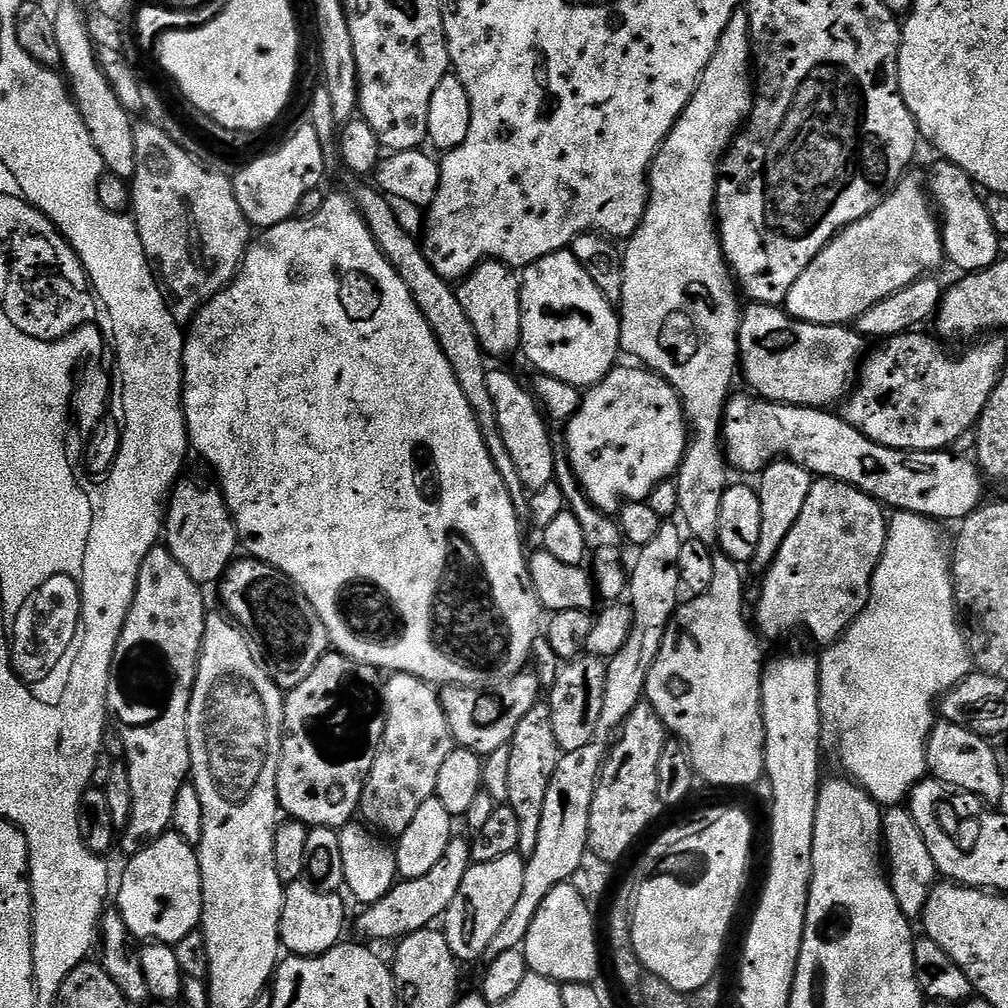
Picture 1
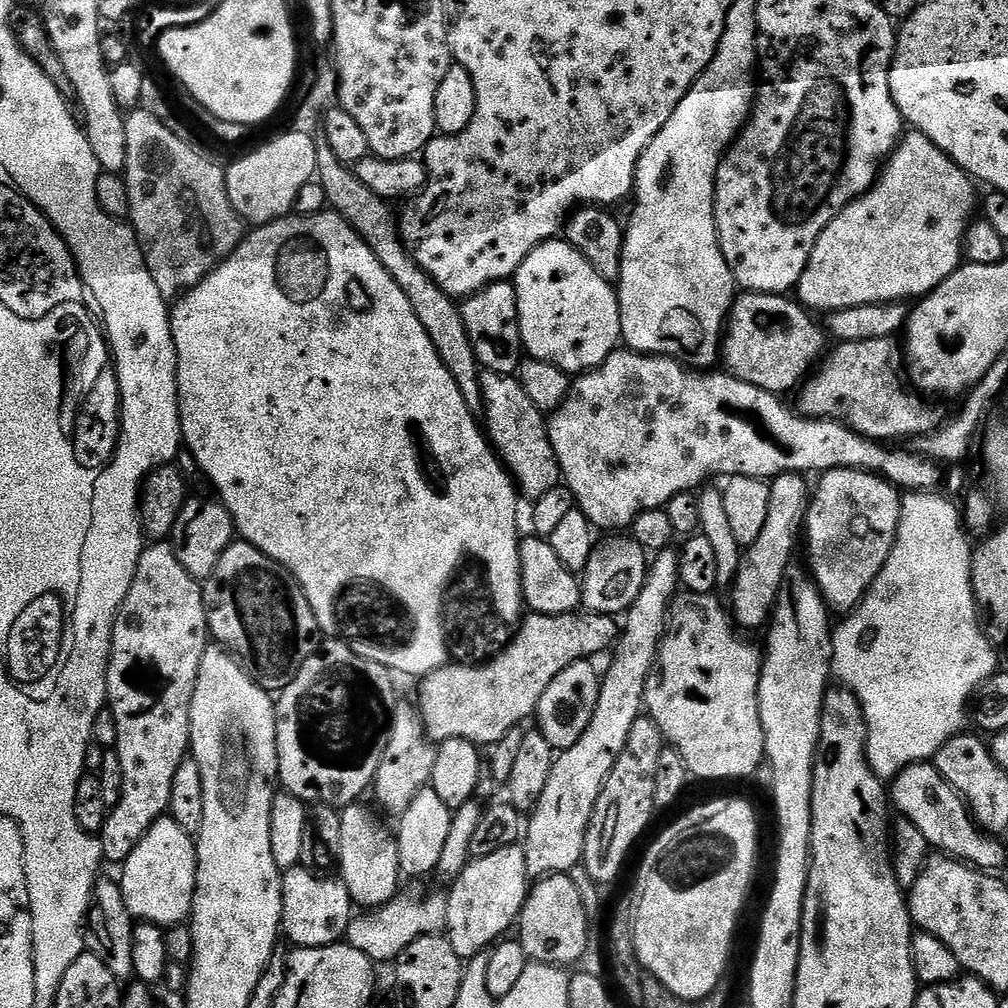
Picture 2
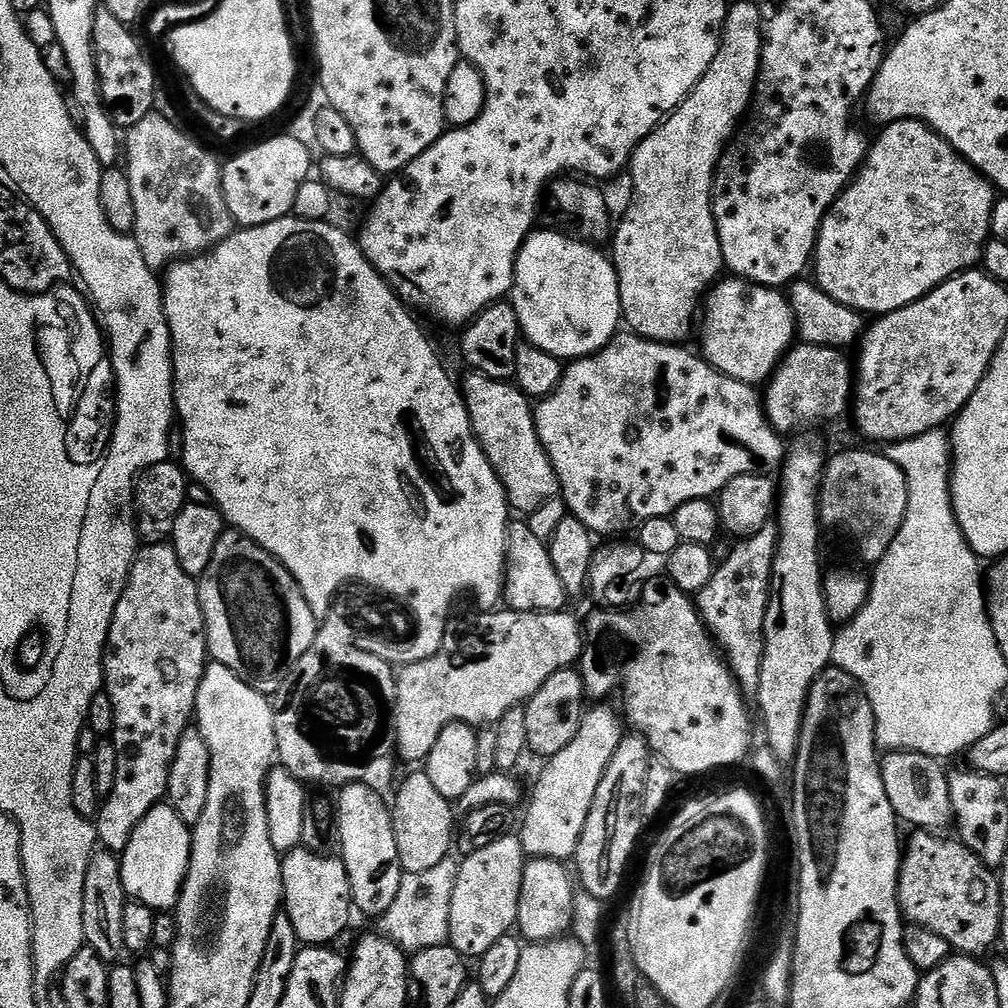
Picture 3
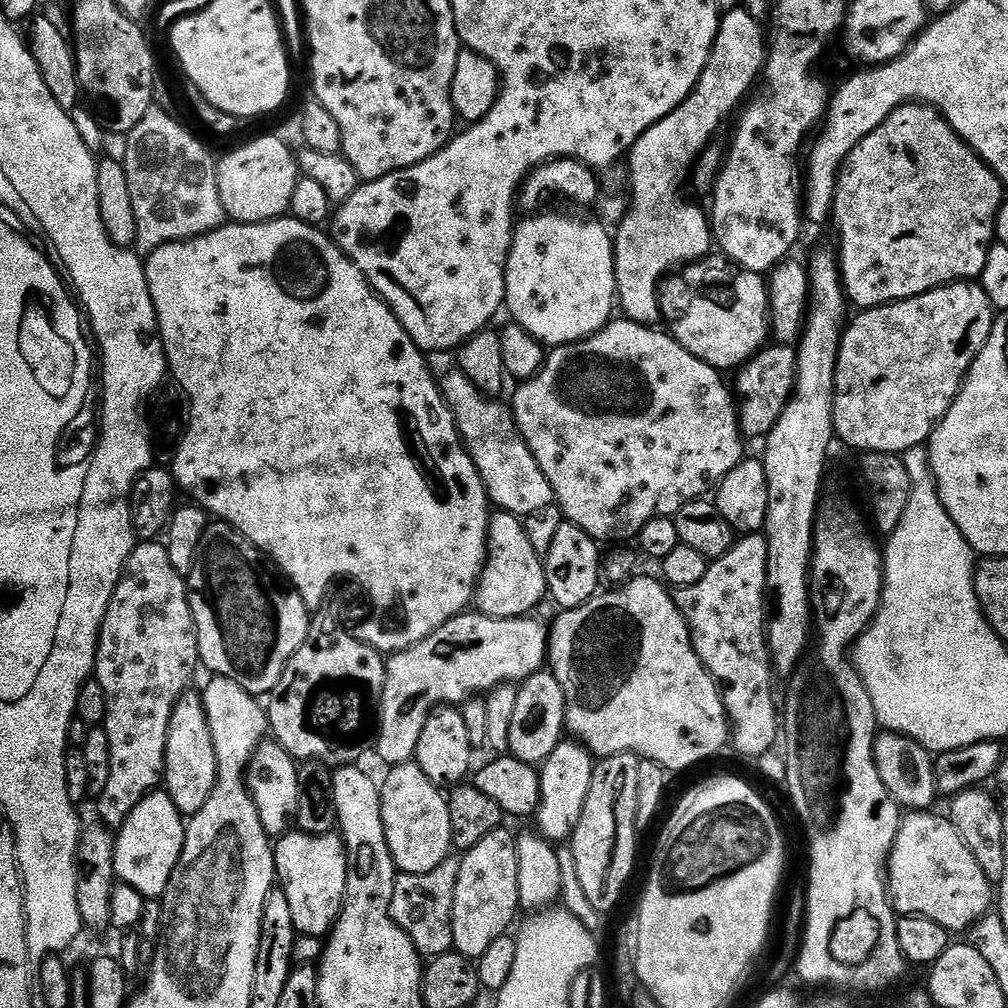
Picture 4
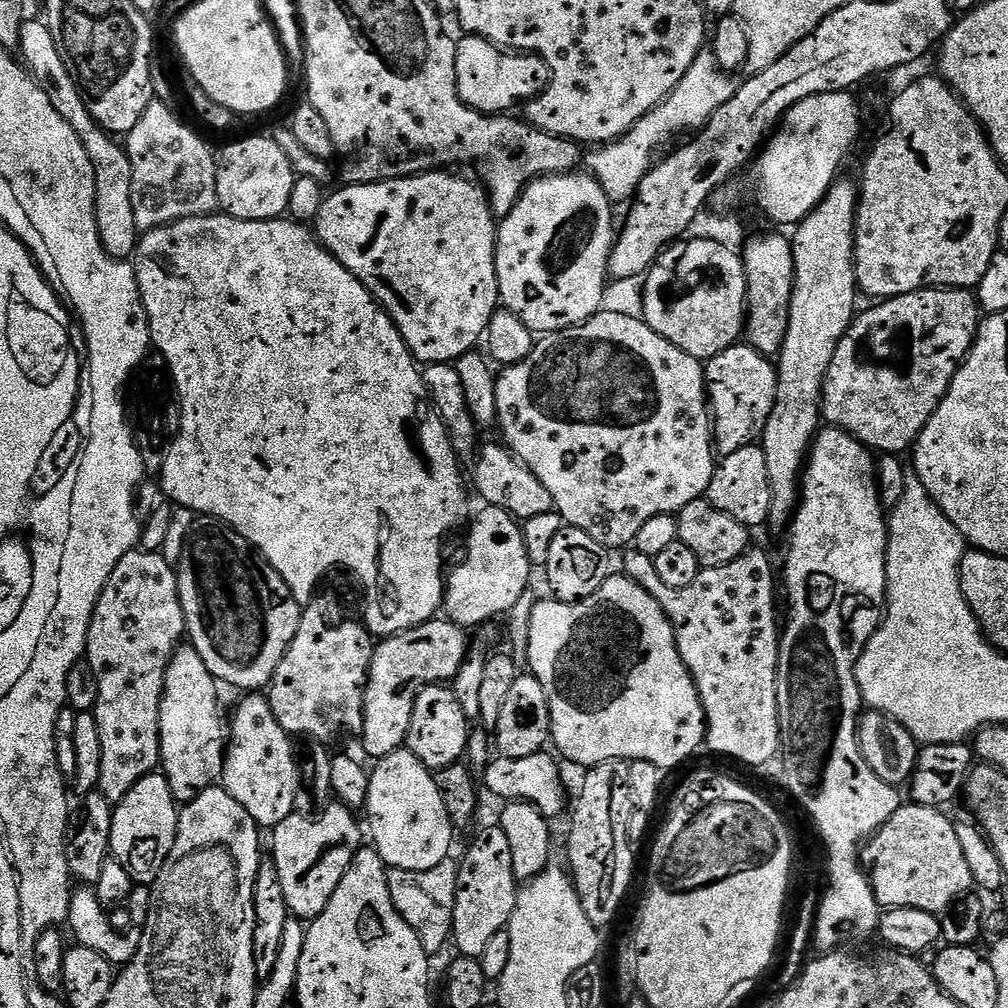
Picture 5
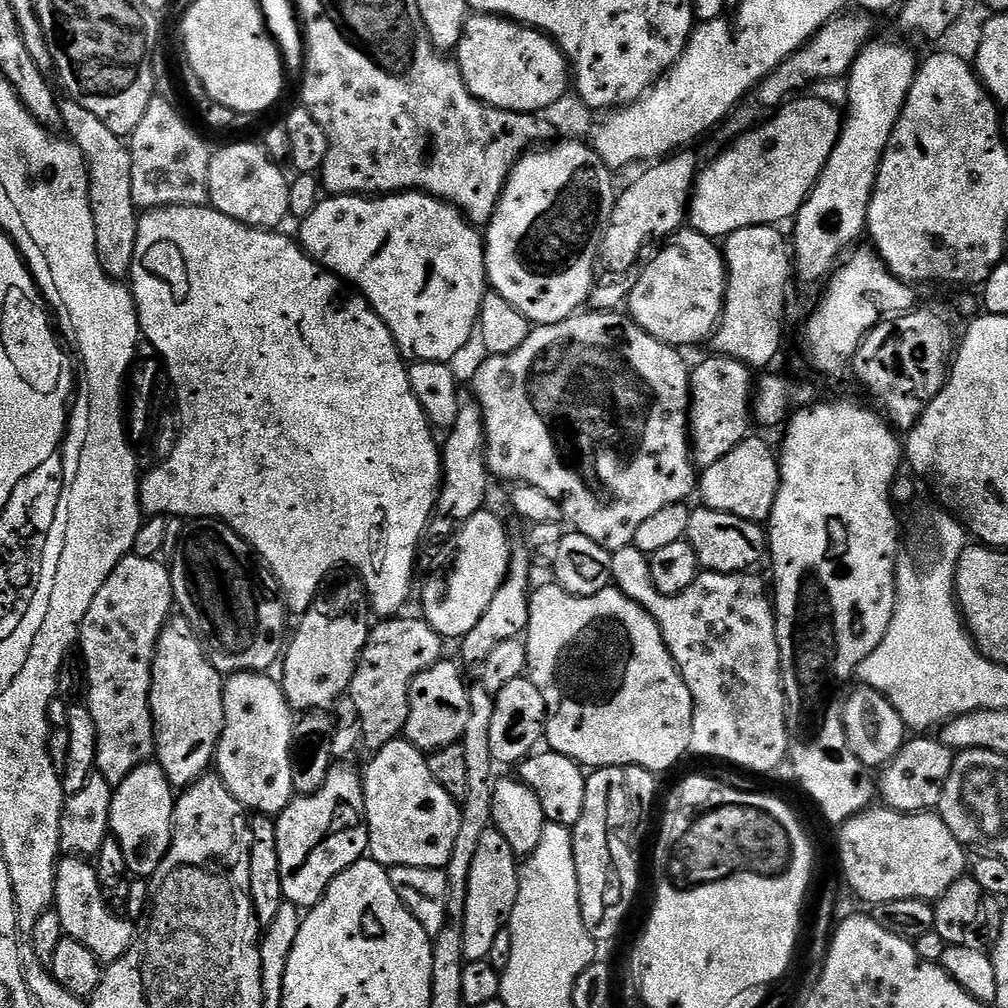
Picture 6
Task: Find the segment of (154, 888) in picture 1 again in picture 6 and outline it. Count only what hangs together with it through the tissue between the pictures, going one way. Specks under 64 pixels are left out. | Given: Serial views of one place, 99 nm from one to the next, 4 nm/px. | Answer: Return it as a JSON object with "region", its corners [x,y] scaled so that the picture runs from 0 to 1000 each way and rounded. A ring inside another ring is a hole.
{"region":[[[154,756],[145,758],[138,758],[133,764],[129,764],[129,768],[125,768],[125,772],[119,778],[114,779],[111,788],[111,799],[109,800],[109,815],[111,820],[109,822],[110,828],[114,829],[117,839],[121,839],[121,847],[125,851],[125,859],[130,868],[135,868],[135,871],[150,871],[155,868],[155,864],[159,861],[159,855],[163,852],[163,848],[167,846],[167,841],[171,838],[171,826],[173,824],[171,819],[171,804],[173,801],[173,783],[171,777],[168,776],[166,768],[161,764],[161,760]]]}

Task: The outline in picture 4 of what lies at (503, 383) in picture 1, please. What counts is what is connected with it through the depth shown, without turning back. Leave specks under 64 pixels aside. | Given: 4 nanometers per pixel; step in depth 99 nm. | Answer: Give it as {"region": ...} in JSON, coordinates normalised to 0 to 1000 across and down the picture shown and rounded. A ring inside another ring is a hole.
{"region":[[[455,367],[436,374],[435,380],[440,398],[452,413],[456,436],[460,438],[460,445],[466,450],[478,474],[485,497],[495,507],[517,514],[530,510],[530,506],[538,506],[538,502],[549,500],[546,478],[542,478],[538,462],[534,462],[526,442],[522,442],[508,414],[507,404],[499,396],[483,393],[474,387],[474,383],[470,383],[470,379],[466,379],[466,375],[462,375],[462,371]]]}

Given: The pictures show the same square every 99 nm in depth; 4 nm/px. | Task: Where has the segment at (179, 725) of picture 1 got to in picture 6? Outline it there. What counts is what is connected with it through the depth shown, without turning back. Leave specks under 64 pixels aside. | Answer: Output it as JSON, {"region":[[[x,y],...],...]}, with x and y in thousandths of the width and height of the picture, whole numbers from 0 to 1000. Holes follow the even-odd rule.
{"region":[[[135,551],[122,552],[111,563],[109,569],[93,589],[93,597],[89,597],[89,605],[85,605],[85,609],[79,612],[77,632],[77,647],[79,643],[78,650],[81,652],[85,683],[87,679],[85,701],[89,704],[89,712],[93,712],[93,724],[97,726],[95,766],[113,780],[122,776],[125,768],[129,768],[129,764],[152,753],[155,726],[151,722],[149,704],[151,658],[159,626],[173,607],[171,568],[168,561],[164,557],[162,560],[159,556]]]}

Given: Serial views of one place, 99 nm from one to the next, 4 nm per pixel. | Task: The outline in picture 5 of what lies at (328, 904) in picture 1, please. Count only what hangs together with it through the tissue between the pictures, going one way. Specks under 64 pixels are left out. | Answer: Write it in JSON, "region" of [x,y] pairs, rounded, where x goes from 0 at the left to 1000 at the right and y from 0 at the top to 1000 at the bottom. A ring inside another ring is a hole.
{"region":[[[329,796],[313,808],[292,808],[281,813],[269,826],[268,852],[276,859],[276,872],[280,874],[280,887],[284,887],[284,899],[287,906],[299,914],[309,915],[319,907],[319,903],[323,903],[323,895],[331,891],[335,875],[339,875],[343,863],[359,840],[357,817],[352,808],[341,798],[344,797]]]}

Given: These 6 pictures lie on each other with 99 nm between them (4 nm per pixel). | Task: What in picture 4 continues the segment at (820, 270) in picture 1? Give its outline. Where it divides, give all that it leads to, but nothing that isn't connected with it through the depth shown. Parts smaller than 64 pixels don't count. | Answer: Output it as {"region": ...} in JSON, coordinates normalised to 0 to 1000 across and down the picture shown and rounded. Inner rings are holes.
{"region":[[[908,101],[897,103],[871,125],[843,153],[833,164],[833,176],[829,179],[829,195],[825,201],[823,222],[829,225],[829,234],[833,237],[831,257],[833,260],[833,275],[837,277],[837,292],[850,307],[870,306],[876,302],[886,302],[899,296],[919,292],[928,286],[945,282],[948,279],[967,279],[976,270],[980,247],[986,241],[988,232],[988,213],[992,203],[997,201],[998,184],[986,173],[986,169],[973,157],[952,134],[945,129],[938,115],[923,103]]]}

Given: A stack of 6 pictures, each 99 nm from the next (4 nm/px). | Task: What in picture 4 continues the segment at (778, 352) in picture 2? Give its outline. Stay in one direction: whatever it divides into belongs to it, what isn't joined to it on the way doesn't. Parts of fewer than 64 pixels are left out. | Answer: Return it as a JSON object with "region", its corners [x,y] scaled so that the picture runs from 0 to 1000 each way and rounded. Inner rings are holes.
{"region":[[[717,252],[703,253],[656,278],[655,312],[658,320],[664,321],[665,332],[681,347],[685,347],[688,355],[715,367],[737,365],[764,337],[764,307],[759,275],[753,270],[731,265]]]}

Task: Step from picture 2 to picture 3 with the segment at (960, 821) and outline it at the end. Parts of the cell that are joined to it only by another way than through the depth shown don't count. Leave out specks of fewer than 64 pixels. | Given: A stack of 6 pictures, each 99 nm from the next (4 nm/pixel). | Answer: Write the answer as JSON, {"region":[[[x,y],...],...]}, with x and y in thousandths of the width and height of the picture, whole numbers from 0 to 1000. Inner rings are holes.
{"region":[[[882,746],[873,754],[875,780],[879,780],[879,792],[887,800],[890,811],[909,823],[937,823],[945,816],[944,797],[940,766],[927,750],[910,746]]]}

